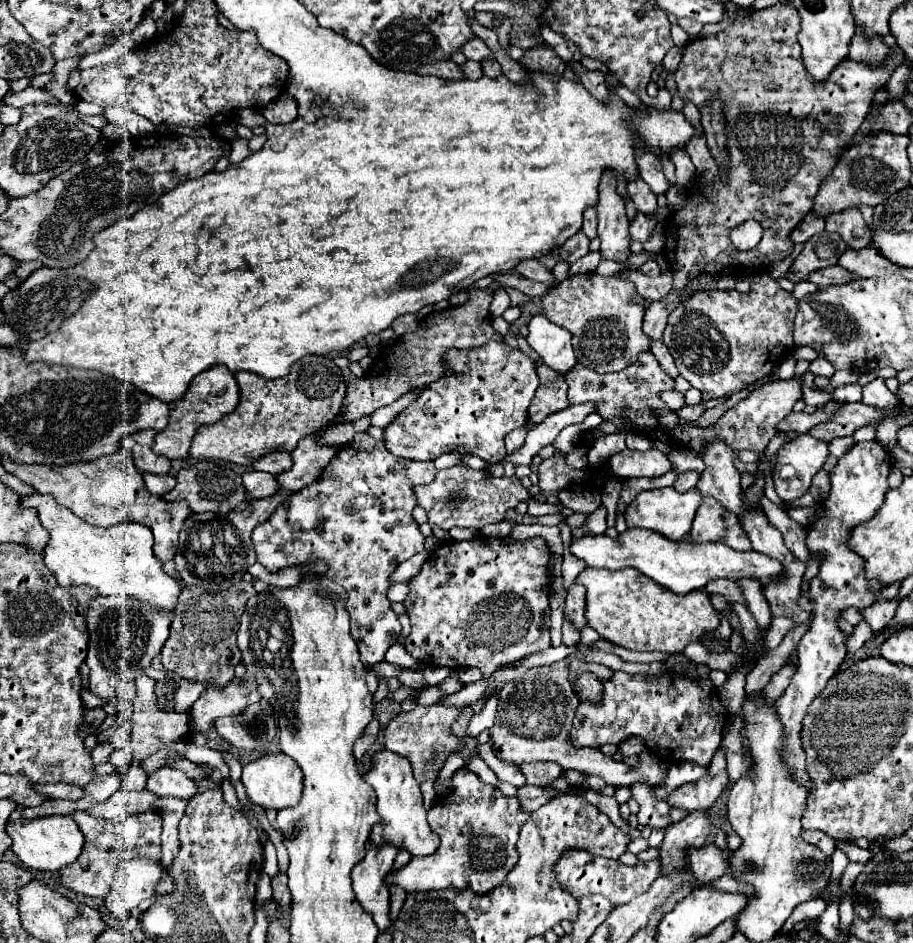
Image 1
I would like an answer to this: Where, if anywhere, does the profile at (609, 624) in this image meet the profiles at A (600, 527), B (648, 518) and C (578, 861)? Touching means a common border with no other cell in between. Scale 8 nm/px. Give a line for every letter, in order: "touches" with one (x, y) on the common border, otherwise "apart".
A: apart
B: apart
C: apart

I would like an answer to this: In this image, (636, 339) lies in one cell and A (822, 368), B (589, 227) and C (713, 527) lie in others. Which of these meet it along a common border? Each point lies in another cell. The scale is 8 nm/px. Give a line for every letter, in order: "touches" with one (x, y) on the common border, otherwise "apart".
A: apart
B: apart
C: apart

